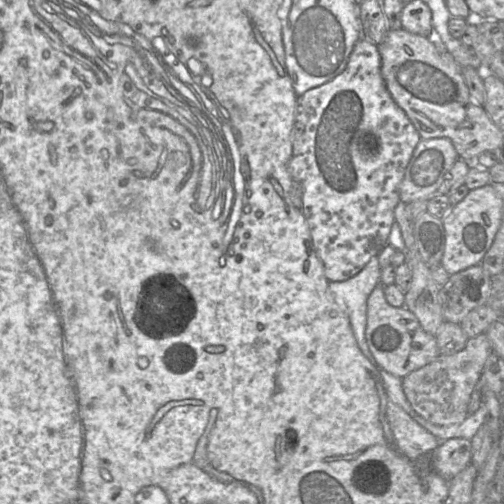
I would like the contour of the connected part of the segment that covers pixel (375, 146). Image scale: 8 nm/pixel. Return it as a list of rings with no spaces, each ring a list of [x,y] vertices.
[[[362,37],[355,44],[355,46],[350,54],[350,57],[349,57],[349,60],[348,60],[348,63],[347,63],[345,69],[339,75],[337,75],[331,81],[329,81],[321,86],[318,86],[316,88],[310,89],[298,97],[297,103],[296,103],[296,112],[295,112],[295,117],[294,117],[293,130],[292,130],[291,157],[289,159],[288,167],[289,167],[289,171],[290,171],[292,179],[297,180],[303,188],[302,216],[303,216],[304,220],[306,221],[306,226],[307,226],[307,229],[308,229],[309,234],[311,236],[314,250],[316,252],[317,257],[319,258],[319,260],[322,263],[323,271],[324,271],[324,274],[325,274],[325,277],[327,278],[327,280],[333,281],[333,282],[341,282],[341,281],[345,281],[345,280],[352,278],[353,276],[358,274],[364,268],[364,266],[370,261],[370,259],[372,257],[377,256],[380,253],[380,251],[384,248],[384,246],[387,245],[388,237],[389,237],[389,234],[391,231],[391,227],[395,221],[395,216],[394,216],[395,207],[398,204],[398,202],[400,201],[399,184],[404,177],[408,163],[413,155],[413,152],[414,152],[416,146],[418,145],[420,139],[421,139],[421,137],[420,137],[418,131],[416,130],[416,128],[414,127],[413,123],[410,121],[410,119],[408,118],[406,113],[395,103],[395,101],[393,100],[391,94],[389,93],[389,91],[386,87],[385,81],[384,81],[382,74],[381,74],[381,56],[379,53],[378,45],[374,44],[370,40],[366,39],[365,37]]]

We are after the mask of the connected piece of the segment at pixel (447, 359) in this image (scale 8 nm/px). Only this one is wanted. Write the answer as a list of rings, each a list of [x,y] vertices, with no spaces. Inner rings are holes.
[[[485,333],[469,338],[465,347],[453,355],[439,355],[429,364],[417,369],[402,379],[402,388],[412,409],[426,421],[449,426],[463,422],[468,414],[472,391],[477,388],[484,365],[492,352]]]

